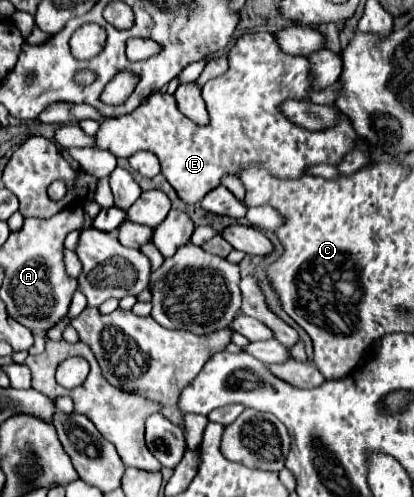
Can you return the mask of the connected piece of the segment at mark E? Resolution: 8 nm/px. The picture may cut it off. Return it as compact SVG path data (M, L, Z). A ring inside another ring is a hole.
M244 33L228 53L228 71L202 87L202 99L210 113L208 127L188 123L188 117L178 111L174 95L152 93L134 113L104 119L94 135L96 147L108 149L112 155L124 159L140 149L156 153L162 175L176 189L178 197L190 205L218 187L224 175L232 175L250 163L262 163L280 179L296 179L310 165L338 165L354 149L356 141L356 131L346 115L340 115L340 123L334 129L312 133L296 127L278 111L278 105L286 99L310 99L314 103L334 105L338 97L338 83L320 93L310 93L308 89L310 73L306 57L282 53L272 33Z

